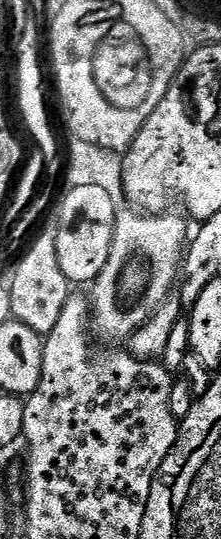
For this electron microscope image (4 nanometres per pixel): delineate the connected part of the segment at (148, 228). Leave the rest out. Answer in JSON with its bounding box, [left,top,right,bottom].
[90,212,190,343]

